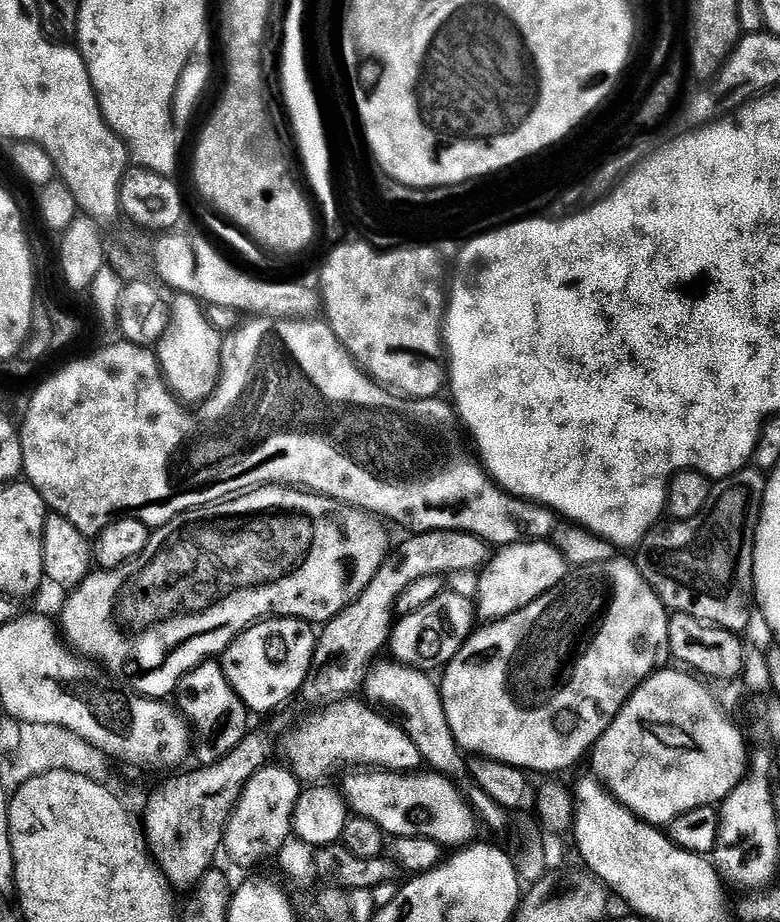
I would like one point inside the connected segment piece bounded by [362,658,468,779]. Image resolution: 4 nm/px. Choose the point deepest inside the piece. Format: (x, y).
(404, 688)

